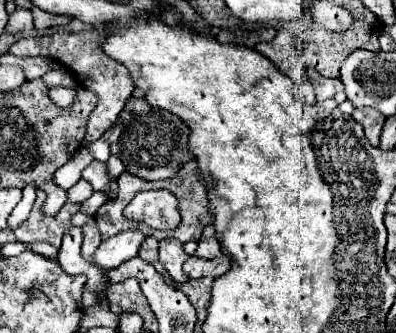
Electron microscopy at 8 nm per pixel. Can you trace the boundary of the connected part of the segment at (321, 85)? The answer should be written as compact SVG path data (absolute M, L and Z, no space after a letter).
M307 69L307 73L309 73L309 79L315 87L317 101L325 101L329 97L335 97L335 93L343 91L343 83L339 79L327 79L327 77L319 75L315 69Z

